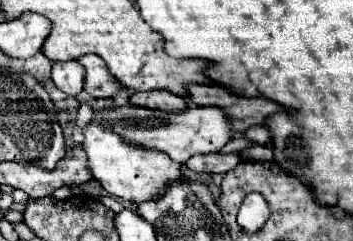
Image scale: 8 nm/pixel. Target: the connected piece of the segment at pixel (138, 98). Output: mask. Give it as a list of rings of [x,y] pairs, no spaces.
[[[163,89],[133,93],[129,97],[129,103],[139,105],[139,107],[155,107],[155,109],[163,109],[163,111],[181,111],[187,107],[183,97],[173,95],[171,91],[163,91]]]

